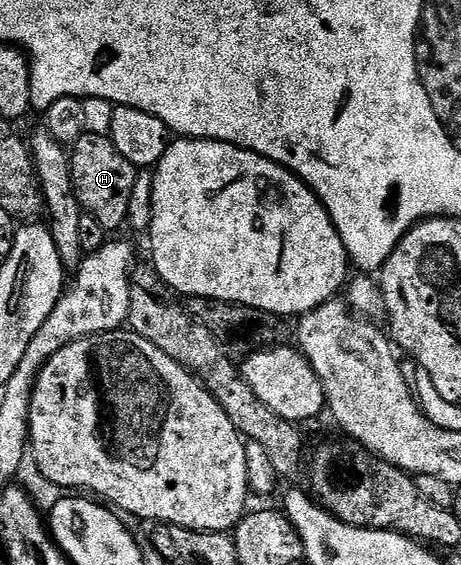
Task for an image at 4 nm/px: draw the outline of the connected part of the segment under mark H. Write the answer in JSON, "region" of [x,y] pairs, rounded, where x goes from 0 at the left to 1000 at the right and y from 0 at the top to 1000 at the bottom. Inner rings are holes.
{"region":[[[200,260],[191,269],[174,267],[167,274],[154,276],[156,283],[156,319],[165,347],[174,358],[176,368],[189,379],[204,382],[234,412],[247,412],[278,388],[278,372],[291,366],[289,345],[299,297],[282,285],[273,285],[262,274],[254,274],[249,265],[215,267]]]}

